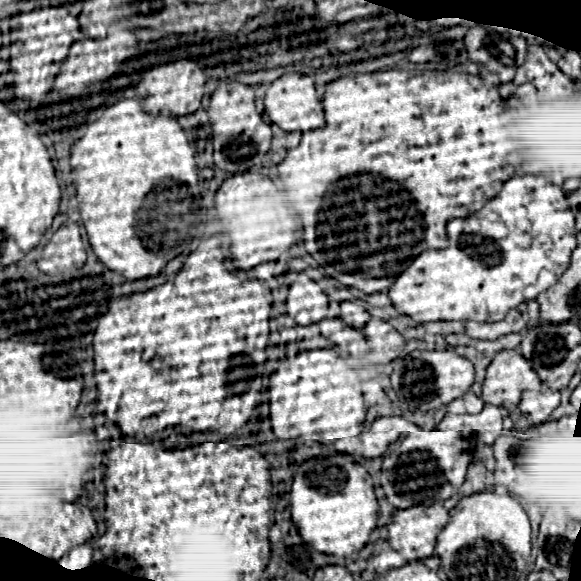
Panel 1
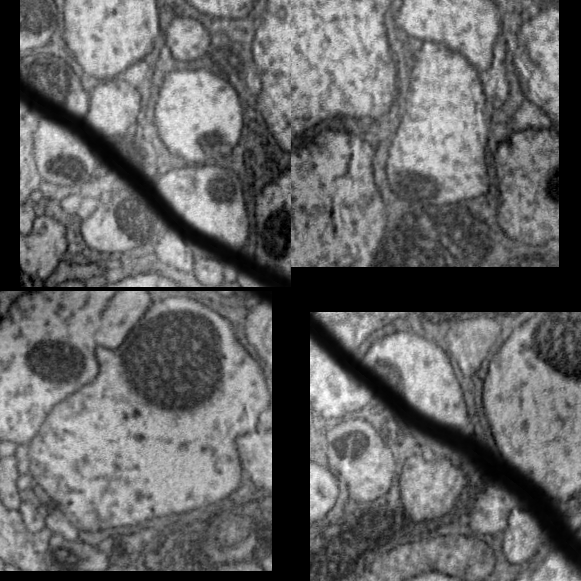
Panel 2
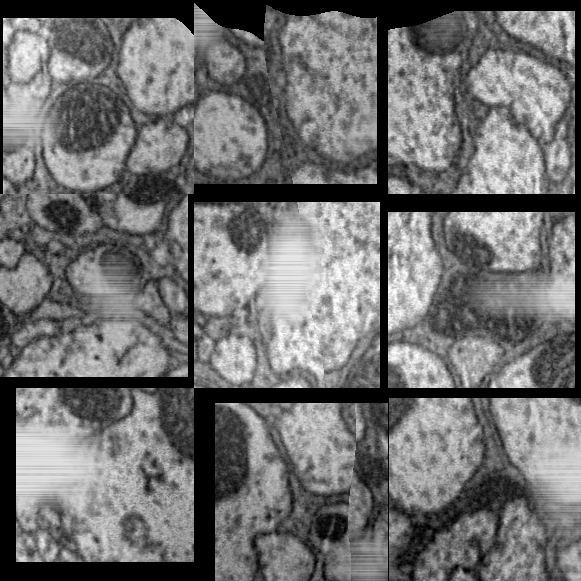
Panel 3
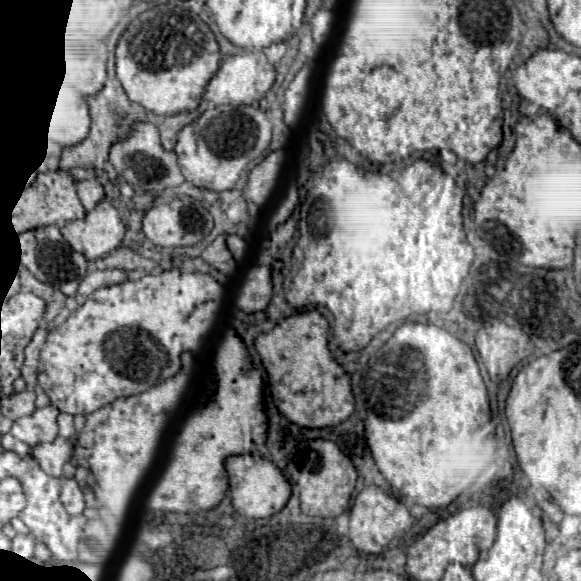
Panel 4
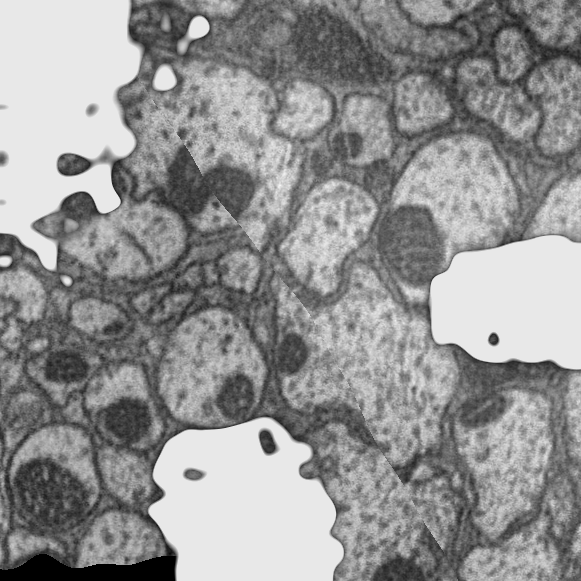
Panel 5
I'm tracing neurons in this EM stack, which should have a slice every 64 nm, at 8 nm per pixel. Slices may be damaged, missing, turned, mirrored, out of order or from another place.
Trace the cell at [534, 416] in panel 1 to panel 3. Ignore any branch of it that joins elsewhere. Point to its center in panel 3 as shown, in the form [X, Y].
[8, 251]

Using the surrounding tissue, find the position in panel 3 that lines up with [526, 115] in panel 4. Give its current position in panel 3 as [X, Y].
[482, 120]

